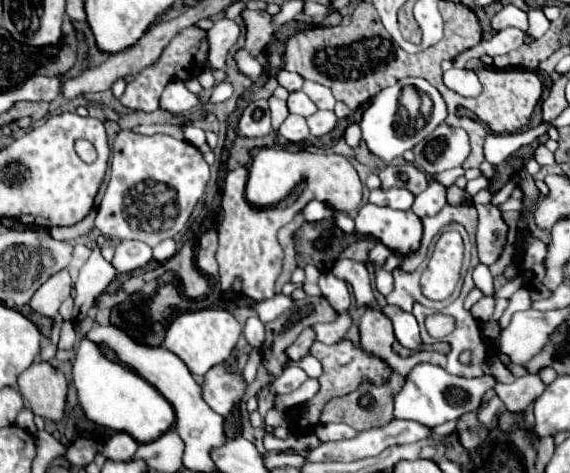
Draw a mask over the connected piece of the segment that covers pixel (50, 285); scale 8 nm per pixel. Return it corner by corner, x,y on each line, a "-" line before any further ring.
61,270
59,274
53,274
31,298
29,306
33,312
39,312
43,316
55,319
55,325
52,328
51,340
57,345
59,338
58,333
61,331
64,319
59,312
59,306
65,298
71,294
71,276
67,270

